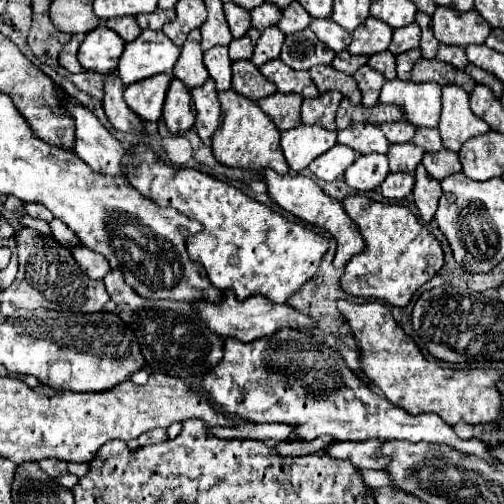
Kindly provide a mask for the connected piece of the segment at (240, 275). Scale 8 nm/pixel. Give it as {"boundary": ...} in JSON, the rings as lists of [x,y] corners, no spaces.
{"boundary":[[[133,146],[133,150],[127,152],[123,172],[129,184],[151,202],[171,206],[203,224],[203,230],[187,240],[189,256],[203,264],[207,278],[215,288],[233,290],[237,300],[263,294],[269,300],[287,302],[291,294],[315,276],[321,258],[329,248],[329,240],[313,228],[291,222],[269,206],[209,174],[165,164],[147,146]]]}

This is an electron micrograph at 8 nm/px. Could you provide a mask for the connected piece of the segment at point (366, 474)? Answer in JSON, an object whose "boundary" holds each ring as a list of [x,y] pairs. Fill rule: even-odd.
{"boundary":[[[361,470],[361,476],[363,476],[363,480],[371,486],[371,488],[383,488],[383,486],[395,486],[393,484],[393,480],[389,478],[389,474],[385,474],[383,470]]]}

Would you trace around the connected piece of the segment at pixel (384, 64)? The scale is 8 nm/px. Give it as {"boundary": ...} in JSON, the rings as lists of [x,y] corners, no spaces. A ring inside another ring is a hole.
{"boundary":[[[389,50],[371,56],[369,62],[367,62],[367,66],[371,66],[377,72],[381,72],[387,80],[395,80],[395,76],[397,76],[395,74],[395,56]]]}

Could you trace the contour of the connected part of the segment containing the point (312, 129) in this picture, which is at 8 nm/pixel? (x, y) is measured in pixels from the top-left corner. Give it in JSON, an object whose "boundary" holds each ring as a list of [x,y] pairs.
{"boundary":[[[305,126],[291,128],[281,134],[281,150],[289,168],[299,174],[307,168],[317,156],[335,146],[335,132],[329,132],[321,126]]]}

